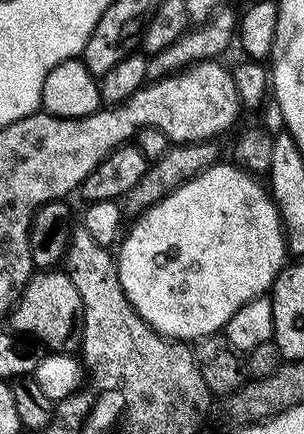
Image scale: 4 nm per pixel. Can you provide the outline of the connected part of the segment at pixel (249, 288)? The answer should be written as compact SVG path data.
M219 162L204 172L198 173L192 180L178 185L168 196L163 197L156 204L149 206L139 216L131 221L130 227L123 233L119 241L118 249L118 267L120 270L120 281L122 290L126 290L126 298L130 298L132 308L143 320L150 325L155 332L161 336L166 336L170 340L179 340L181 342L199 342L206 336L215 336L234 318L234 310L238 306L246 306L255 296L265 295L271 289L272 283L276 280L280 269L286 263L286 249L284 246L284 228L280 225L280 215L276 209L276 203L273 202L271 195L263 183L260 184L255 175L251 172L245 172L242 168L237 168L235 163Z

